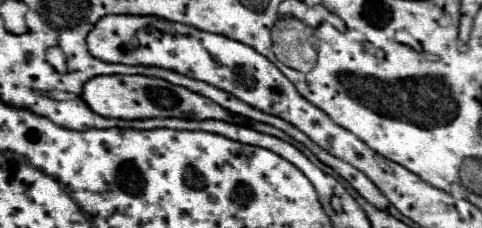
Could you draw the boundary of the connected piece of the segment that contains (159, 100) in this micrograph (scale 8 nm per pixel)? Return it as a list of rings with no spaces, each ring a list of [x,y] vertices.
[[[99,75],[99,77],[93,77],[91,81],[85,83],[83,87],[83,99],[85,103],[99,115],[103,117],[119,117],[119,119],[149,119],[149,117],[181,117],[181,119],[221,119],[221,121],[229,121],[229,123],[235,123],[235,125],[249,125],[253,127],[255,131],[261,131],[261,133],[269,133],[273,137],[279,137],[291,145],[295,145],[303,155],[309,157],[309,161],[313,161],[319,169],[323,171],[331,171],[327,165],[323,165],[309,149],[305,149],[301,143],[297,143],[293,137],[289,137],[287,133],[283,133],[281,129],[275,129],[267,123],[259,123],[259,121],[253,121],[253,119],[245,119],[245,117],[239,117],[231,111],[225,111],[221,105],[213,103],[211,99],[203,97],[203,95],[197,95],[181,85],[173,85],[165,79],[159,79],[159,77],[145,77],[145,75]]]

